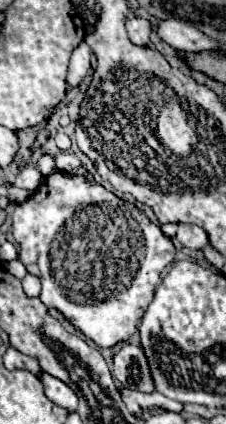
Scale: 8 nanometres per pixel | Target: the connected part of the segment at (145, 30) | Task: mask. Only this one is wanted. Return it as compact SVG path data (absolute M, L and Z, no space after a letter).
M132 17L126 21L126 29L128 29L128 37L136 43L136 45L148 45L150 41L150 31L152 31L152 23L148 19L142 17Z

